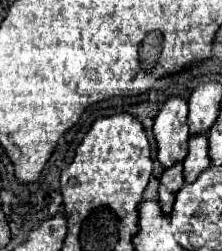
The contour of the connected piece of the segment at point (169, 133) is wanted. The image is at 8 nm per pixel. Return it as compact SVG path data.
M169 98L155 118L153 134L157 140L157 160L169 168L185 160L189 126L187 126L187 100Z

